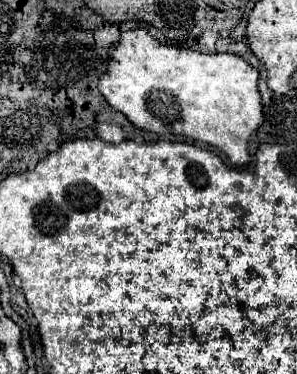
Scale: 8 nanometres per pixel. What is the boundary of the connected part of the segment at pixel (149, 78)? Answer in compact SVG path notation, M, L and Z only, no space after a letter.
M135 28L123 32L119 42L111 46L107 70L99 78L99 92L115 110L123 112L133 126L155 134L189 136L197 142L219 148L231 164L243 166L251 160L247 140L263 122L257 76L257 70L235 54L203 54L189 48L163 46L145 28Z

